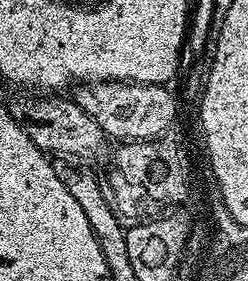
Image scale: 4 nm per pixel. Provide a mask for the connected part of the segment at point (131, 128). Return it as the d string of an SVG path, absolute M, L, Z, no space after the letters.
M108 81L105 83L96 83L90 87L87 85L79 92L73 95L75 104L81 109L85 109L85 113L89 113L89 117L93 117L93 121L97 121L97 125L103 130L104 136L111 135L115 141L138 141L140 139L157 139L171 127L171 122L175 119L175 95L167 85L158 83L120 83L118 81Z

